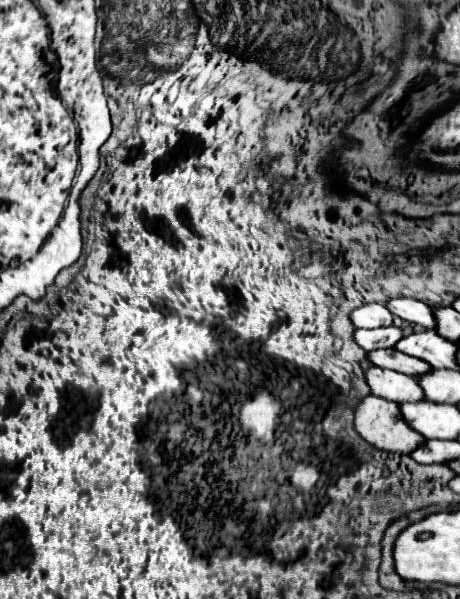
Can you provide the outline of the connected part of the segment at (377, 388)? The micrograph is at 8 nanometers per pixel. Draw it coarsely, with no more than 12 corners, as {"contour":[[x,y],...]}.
{"contour":[[370,367],[372,395],[394,403],[426,399],[416,377]]}

